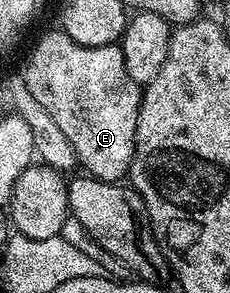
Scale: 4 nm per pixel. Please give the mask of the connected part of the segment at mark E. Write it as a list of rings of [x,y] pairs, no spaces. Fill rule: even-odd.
[[[45,33],[29,53],[23,80],[39,107],[67,135],[67,143],[75,147],[78,164],[88,176],[120,182],[128,174],[137,146],[137,106],[143,89],[127,75],[120,44],[83,47],[66,33]]]

